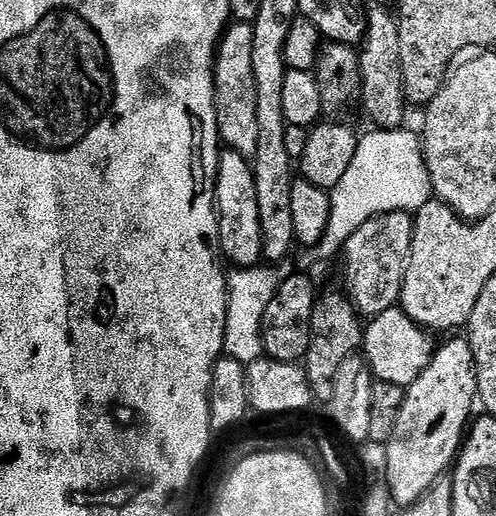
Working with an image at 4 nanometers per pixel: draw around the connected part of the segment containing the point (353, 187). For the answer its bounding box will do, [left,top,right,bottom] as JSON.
[313,127,434,260]

